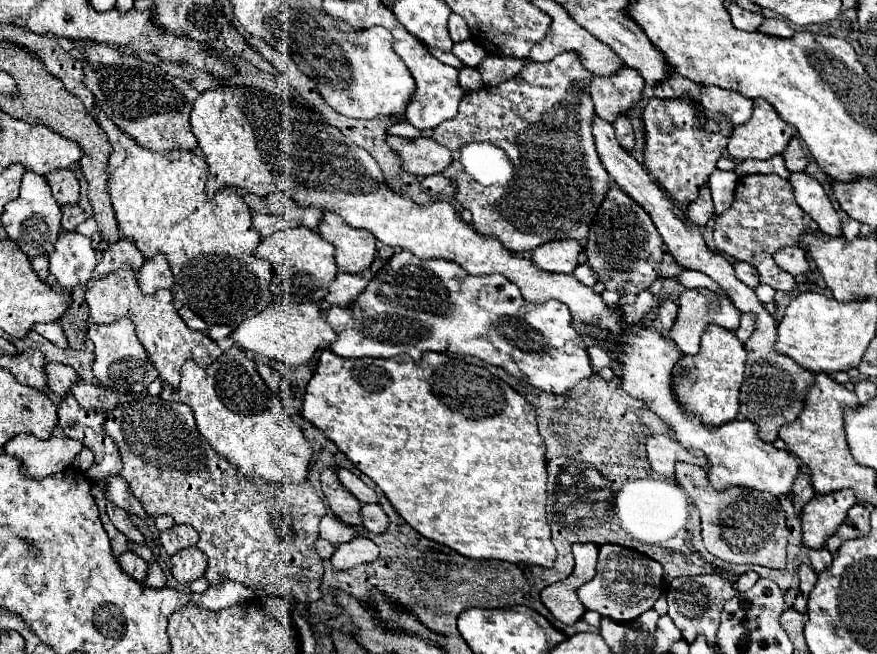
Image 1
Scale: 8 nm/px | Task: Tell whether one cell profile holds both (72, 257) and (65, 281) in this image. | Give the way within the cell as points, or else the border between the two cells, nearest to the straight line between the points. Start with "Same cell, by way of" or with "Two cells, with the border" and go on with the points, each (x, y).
Same cell, by way of (69, 269)

